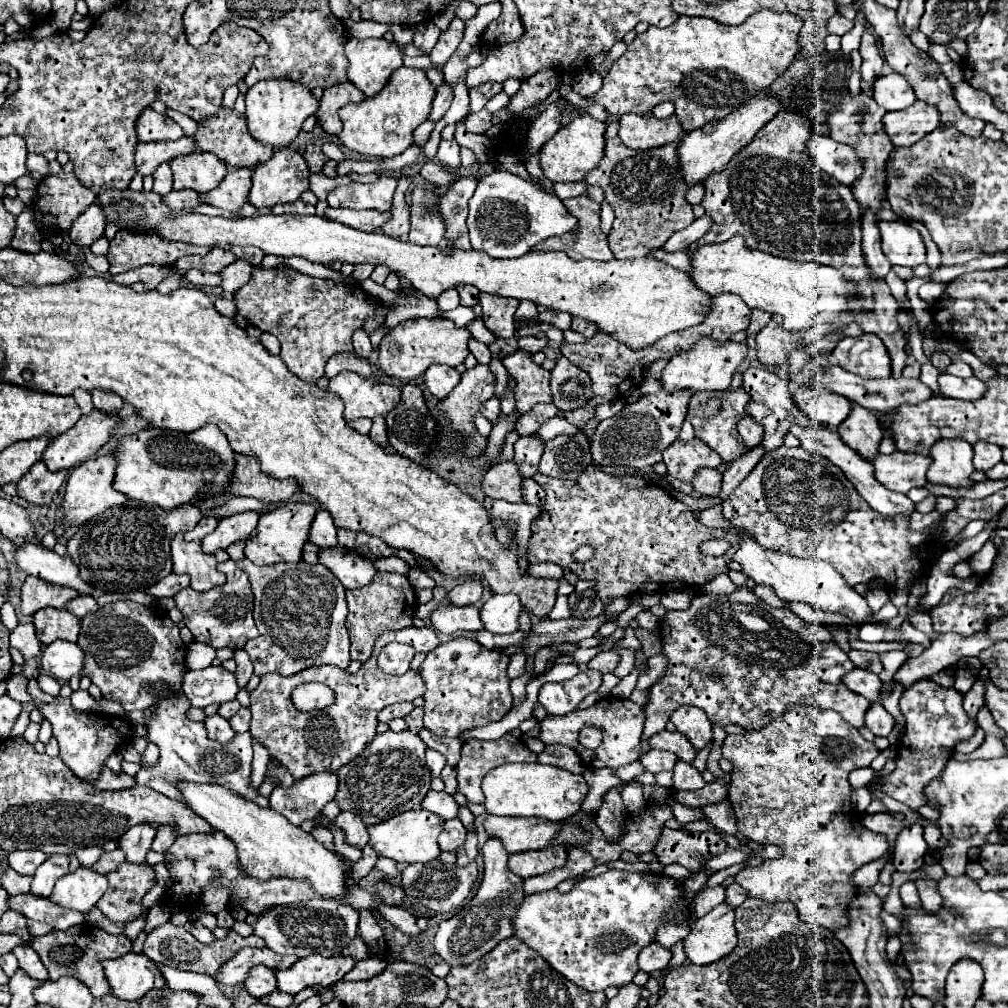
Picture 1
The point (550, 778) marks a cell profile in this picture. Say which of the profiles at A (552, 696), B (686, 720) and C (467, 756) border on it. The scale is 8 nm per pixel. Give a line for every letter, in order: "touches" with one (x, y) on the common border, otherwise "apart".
A: apart
B: apart
C: touches (495, 767)

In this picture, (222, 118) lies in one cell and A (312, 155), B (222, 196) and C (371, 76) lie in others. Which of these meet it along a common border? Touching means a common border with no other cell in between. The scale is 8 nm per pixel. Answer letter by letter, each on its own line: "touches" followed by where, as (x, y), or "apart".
A: apart
B: touches (242, 166)
C: apart

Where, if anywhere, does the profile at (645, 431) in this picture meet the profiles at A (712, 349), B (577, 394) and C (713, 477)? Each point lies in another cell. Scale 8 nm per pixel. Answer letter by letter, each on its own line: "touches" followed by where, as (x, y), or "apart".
A: touches (677, 389)
B: apart
C: apart

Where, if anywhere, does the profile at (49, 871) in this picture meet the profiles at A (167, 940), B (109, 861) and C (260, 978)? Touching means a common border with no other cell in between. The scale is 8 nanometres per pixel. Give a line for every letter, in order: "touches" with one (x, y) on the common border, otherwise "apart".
A: apart
B: apart
C: apart

